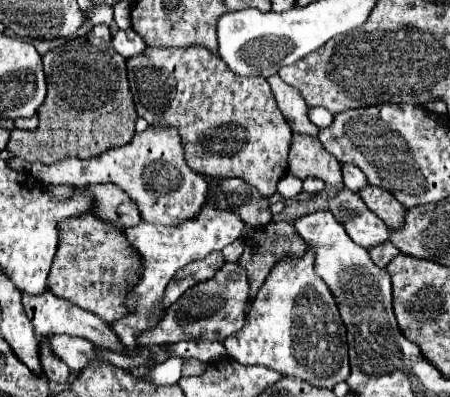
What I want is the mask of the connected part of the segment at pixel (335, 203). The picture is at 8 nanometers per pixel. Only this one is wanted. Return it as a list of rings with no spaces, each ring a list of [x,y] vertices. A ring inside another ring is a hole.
[[[341,189],[329,199],[327,209],[343,225],[347,235],[365,249],[373,249],[373,245],[381,245],[381,241],[389,239],[389,229],[373,211],[369,211],[355,191]]]

